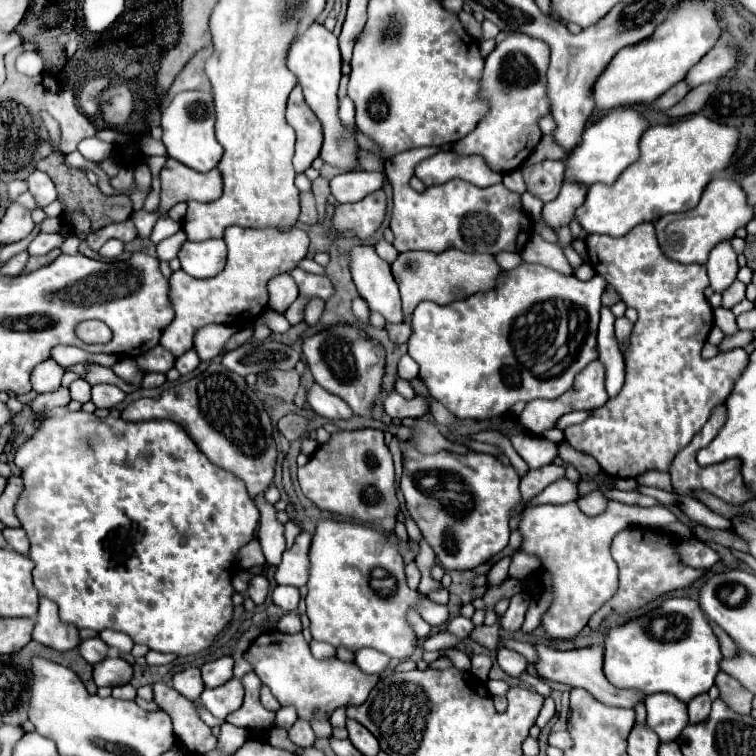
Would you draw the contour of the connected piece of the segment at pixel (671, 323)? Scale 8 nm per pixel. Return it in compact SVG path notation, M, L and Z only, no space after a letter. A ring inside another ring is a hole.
M650 222L640 224L624 238L584 236L584 240L588 248L588 262L594 268L594 272L606 278L606 282L618 290L626 306L636 308L638 320L634 324L628 354L624 358L626 360L624 388L616 398L592 410L586 422L568 426L564 430L564 436L570 446L582 450L584 454L594 456L602 466L602 470L612 478L638 478L650 470L668 472L676 454L692 442L692 438L708 422L712 410L728 398L734 380L748 364L748 354L742 348L734 348L710 360L702 358L700 352L706 342L706 334L714 326L712 306L704 296L704 290L710 286L706 276L706 266L702 264L686 266L686 264L670 262L662 254L656 242L654 224Z

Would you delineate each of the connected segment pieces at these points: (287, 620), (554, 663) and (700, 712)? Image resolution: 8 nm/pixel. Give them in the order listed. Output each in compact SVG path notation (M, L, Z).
M284 614L280 620L278 620L278 626L276 626L280 632L286 632L286 634L294 634L294 632L300 632L302 630L302 624L300 624L300 616L298 614Z
M536 646L540 662L536 666L538 674L546 680L552 682L560 682L560 684L568 684L572 688L584 688L588 690L598 702L608 704L608 706L620 706L620 708L634 708L636 702L644 700L644 694L640 694L638 690L622 690L616 688L608 682L608 678L604 678L604 670L602 670L602 660L604 660L604 652L602 646L588 646L588 648L578 648L578 650L554 650L550 646Z
M700 694L696 698L692 698L688 702L688 718L690 718L690 724L700 724L708 718L710 714L710 698L708 694Z

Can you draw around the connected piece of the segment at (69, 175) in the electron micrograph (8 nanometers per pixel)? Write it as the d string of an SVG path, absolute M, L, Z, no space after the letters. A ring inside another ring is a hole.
M56 152L56 154L50 154L48 158L44 158L44 160L40 160L40 162L36 164L38 170L44 170L44 172L52 178L52 182L54 182L54 186L56 186L56 190L58 190L58 200L64 204L62 214L82 212L84 216L90 218L90 228L92 228L92 230L100 230L100 228L104 228L104 226L108 226L108 224L124 222L124 220L130 218L130 214L134 212L132 200L130 200L128 196L106 196L106 194L100 192L98 186L94 186L94 184L88 182L88 178L86 178L86 174L84 174L82 170L72 170L72 168L68 168L68 166L64 166L64 164L46 166L48 160L64 160L64 156Z

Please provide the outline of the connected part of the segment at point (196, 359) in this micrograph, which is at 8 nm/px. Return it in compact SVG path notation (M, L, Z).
M192 348L192 350L188 350L188 352L184 352L182 356L178 356L178 358L176 358L174 368L184 376L196 370L198 364L200 364L200 356L198 356L198 352Z

